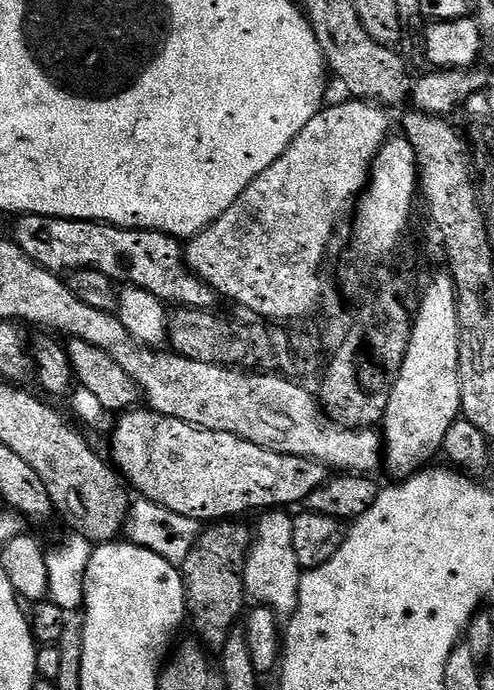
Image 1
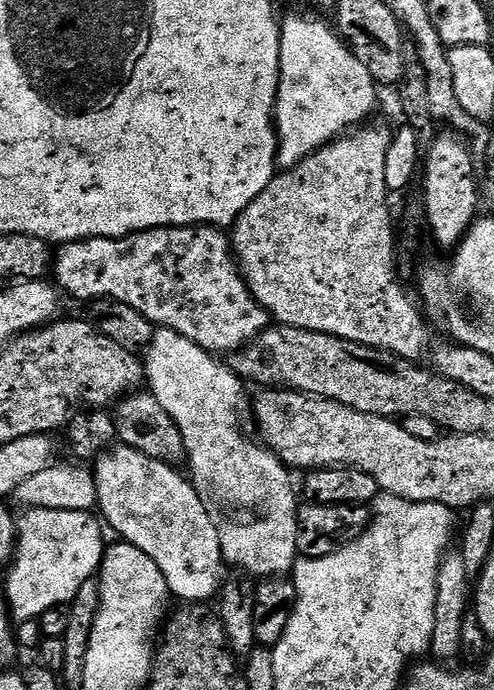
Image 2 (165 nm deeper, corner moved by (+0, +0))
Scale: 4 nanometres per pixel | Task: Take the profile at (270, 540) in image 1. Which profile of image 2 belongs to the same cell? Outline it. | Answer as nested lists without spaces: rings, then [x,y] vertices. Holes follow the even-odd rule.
[[[159,327],[153,331],[152,341],[144,356],[146,384],[152,396],[158,399],[162,408],[170,414],[170,418],[173,418],[175,424],[179,427],[179,433],[182,434],[186,453],[186,468],[189,468],[187,471],[190,473],[190,479],[192,485],[196,488],[198,498],[202,498],[202,506],[206,506],[206,514],[210,514],[210,522],[214,522],[214,530],[218,530],[218,542],[220,543],[220,549],[222,550],[225,561],[227,561],[231,567],[232,564],[236,567],[233,569],[239,570],[241,573],[253,578],[280,578],[295,569],[298,559],[298,553],[296,551],[296,547],[298,546],[298,518],[296,517],[298,511],[298,492],[297,489],[296,492],[292,489],[292,480],[288,477],[290,472],[286,465],[282,463],[270,449],[265,448],[263,443],[257,442],[254,438],[253,441],[244,436],[240,424],[239,407],[244,398],[245,385],[240,377],[233,374],[232,370],[228,368],[225,363],[221,361],[219,363],[217,360],[219,360],[217,357],[205,351],[204,348],[198,347],[196,343],[188,338],[183,338],[177,331]]]

